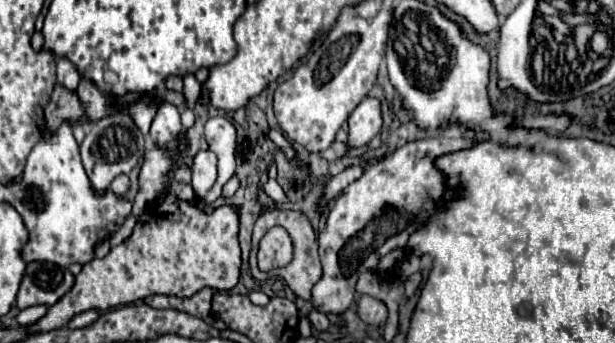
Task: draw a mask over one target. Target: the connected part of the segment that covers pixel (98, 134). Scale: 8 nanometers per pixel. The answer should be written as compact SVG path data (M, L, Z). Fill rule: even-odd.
M117 113L113 117L105 117L97 121L91 127L91 133L87 133L85 141L81 143L83 167L95 191L107 191L111 181L121 173L129 175L139 165L143 153L145 153L145 137L137 129L133 119L127 117L125 113Z

